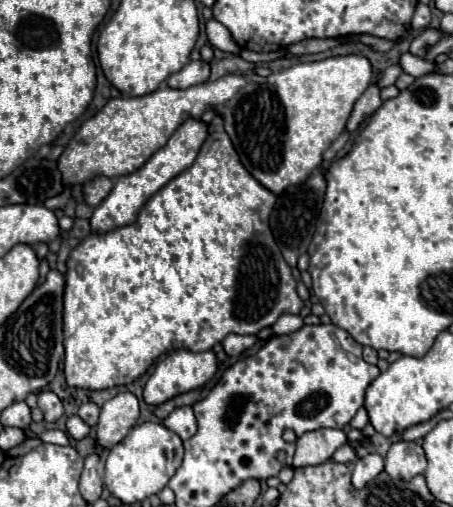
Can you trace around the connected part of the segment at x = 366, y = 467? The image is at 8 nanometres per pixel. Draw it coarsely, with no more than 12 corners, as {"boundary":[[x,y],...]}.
{"boundary":[[368,454],[352,466],[352,486],[364,488],[384,470],[380,454]]}

